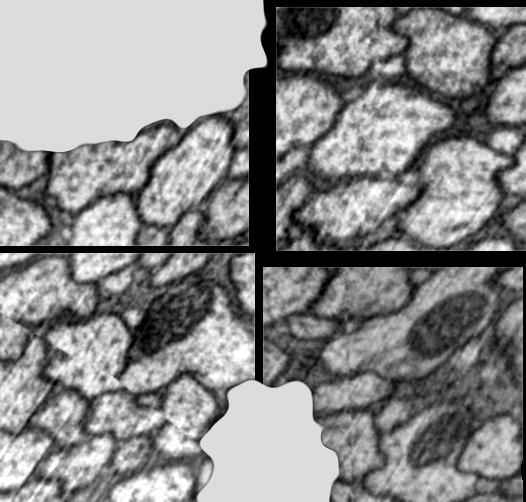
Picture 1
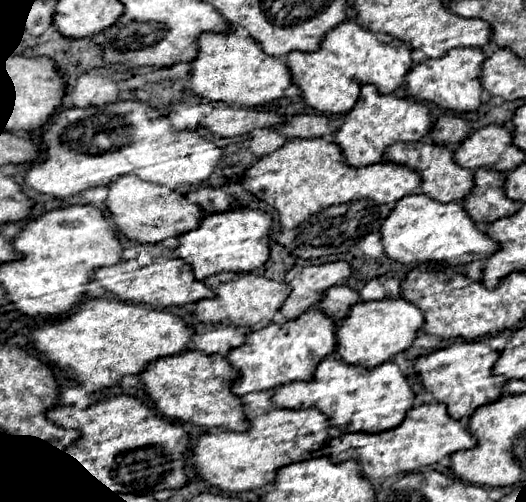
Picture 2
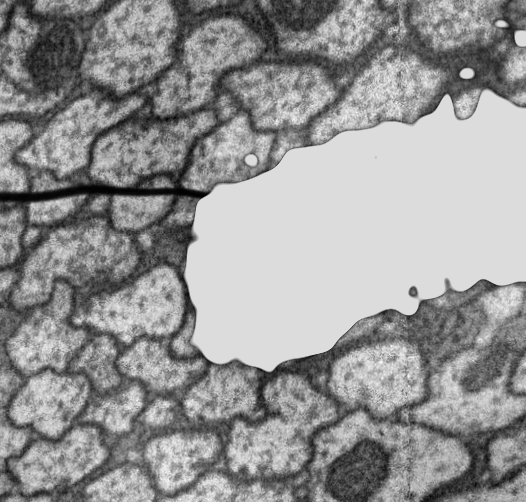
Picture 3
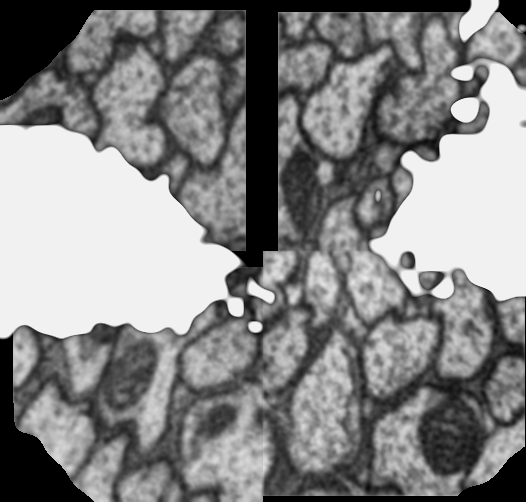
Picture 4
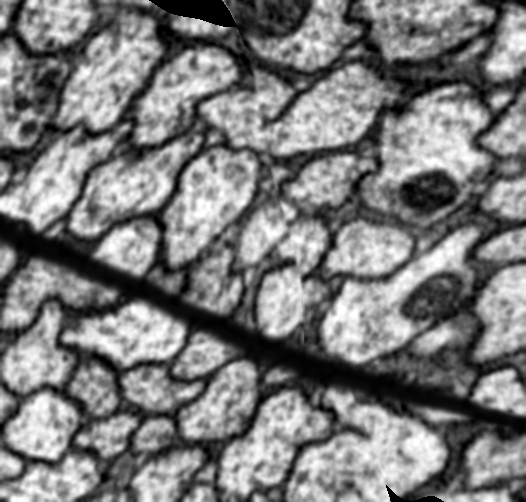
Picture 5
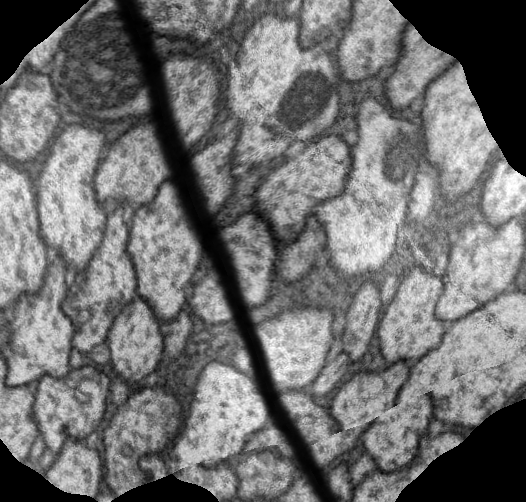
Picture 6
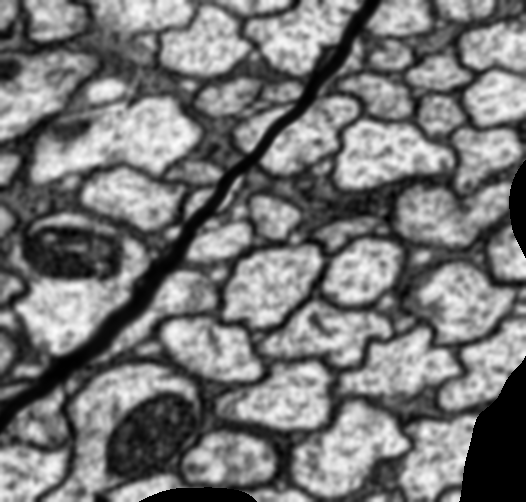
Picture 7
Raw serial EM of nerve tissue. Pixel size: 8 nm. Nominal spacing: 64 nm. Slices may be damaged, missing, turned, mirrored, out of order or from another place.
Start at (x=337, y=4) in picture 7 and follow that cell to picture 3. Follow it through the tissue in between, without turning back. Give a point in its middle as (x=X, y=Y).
(x=278, y=447)

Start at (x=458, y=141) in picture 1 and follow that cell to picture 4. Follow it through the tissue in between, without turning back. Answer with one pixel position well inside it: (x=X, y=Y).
(x=227, y=449)

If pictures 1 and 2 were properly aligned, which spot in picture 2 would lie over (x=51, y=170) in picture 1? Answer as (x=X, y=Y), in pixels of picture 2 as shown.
(x=391, y=410)

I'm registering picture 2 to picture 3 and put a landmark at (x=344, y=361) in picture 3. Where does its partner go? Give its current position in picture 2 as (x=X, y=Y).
(x=273, y=96)

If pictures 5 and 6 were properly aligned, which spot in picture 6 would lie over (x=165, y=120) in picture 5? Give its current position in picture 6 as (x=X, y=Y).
(x=85, y=216)

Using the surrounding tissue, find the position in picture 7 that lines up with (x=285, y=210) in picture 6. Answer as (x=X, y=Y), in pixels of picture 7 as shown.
(x=158, y=201)

